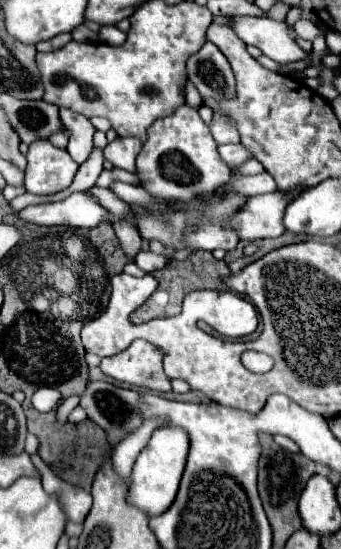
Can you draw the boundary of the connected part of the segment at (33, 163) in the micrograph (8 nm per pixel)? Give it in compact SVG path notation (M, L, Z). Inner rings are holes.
M38 138L28 146L26 190L32 194L54 194L72 184L78 164L62 148L50 144L50 140Z

